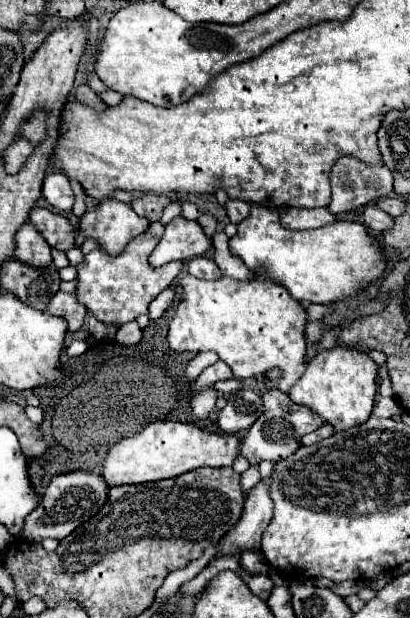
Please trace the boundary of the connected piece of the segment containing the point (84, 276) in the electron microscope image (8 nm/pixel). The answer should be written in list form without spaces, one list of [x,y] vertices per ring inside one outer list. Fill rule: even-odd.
[[[143,233],[135,237],[123,255],[111,257],[103,253],[101,249],[93,249],[89,255],[85,255],[83,263],[77,265],[77,299],[103,323],[109,325],[125,325],[129,321],[135,321],[139,315],[147,313],[149,303],[169,285],[175,283],[175,279],[185,269],[183,261],[167,263],[163,267],[151,267],[149,255],[159,243],[159,237],[153,237],[149,233]]]

